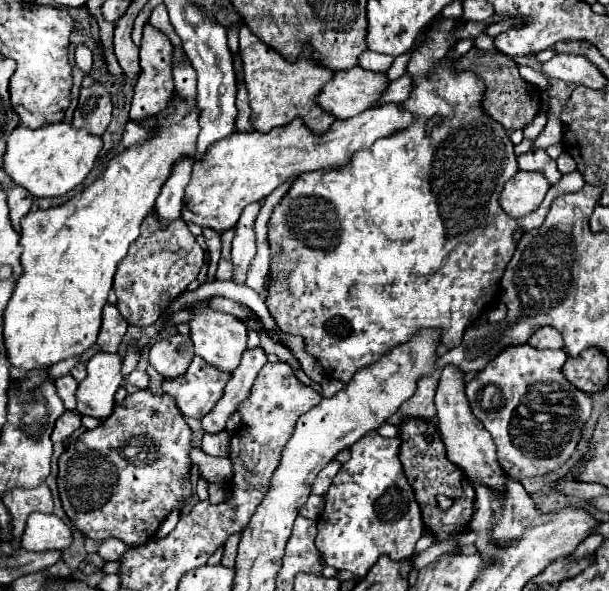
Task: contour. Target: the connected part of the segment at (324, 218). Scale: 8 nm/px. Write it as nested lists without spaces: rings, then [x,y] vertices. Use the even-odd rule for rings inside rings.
[[[443,18],[441,22],[433,22],[431,24],[431,34],[427,38],[425,44],[421,44],[415,52],[413,58],[409,60],[407,72],[413,76],[415,80],[415,88],[409,96],[409,100],[403,102],[403,106],[407,110],[411,110],[417,116],[417,122],[413,122],[413,126],[409,126],[403,132],[397,132],[393,136],[381,138],[373,144],[373,148],[369,150],[359,150],[351,162],[345,168],[337,168],[337,170],[319,170],[319,172],[309,172],[309,174],[301,174],[301,178],[297,178],[289,192],[279,200],[279,204],[273,208],[271,220],[267,224],[267,240],[269,240],[269,248],[271,248],[271,282],[269,282],[269,292],[267,292],[267,308],[271,312],[271,316],[275,318],[275,322],[279,324],[279,328],[289,334],[289,336],[301,336],[305,340],[305,352],[311,354],[317,364],[321,364],[321,368],[325,370],[327,378],[335,378],[341,382],[349,382],[351,376],[359,370],[365,368],[373,362],[377,362],[377,358],[381,358],[381,354],[385,354],[389,348],[393,348],[393,344],[401,344],[407,342],[419,328],[441,328],[443,332],[443,346],[447,348],[455,348],[459,346],[463,332],[467,326],[471,326],[483,310],[487,310],[489,306],[495,306],[495,302],[499,300],[499,280],[503,276],[503,270],[507,266],[507,262],[511,260],[517,244],[513,242],[513,232],[517,228],[529,232],[537,226],[543,224],[549,208],[559,195],[562,193],[575,192],[580,190],[584,184],[584,178],[578,170],[562,175],[561,180],[552,186],[547,192],[542,203],[534,211],[534,218],[509,218],[509,228],[499,228],[497,220],[503,214],[503,210],[499,208],[497,196],[501,192],[501,186],[505,180],[509,180],[517,170],[517,158],[513,154],[513,144],[505,134],[505,128],[501,128],[501,124],[493,122],[489,116],[485,116],[485,112],[481,110],[481,94],[483,94],[483,86],[477,80],[475,74],[455,74],[453,64],[445,62],[445,56],[449,52],[449,48],[455,44],[455,38],[451,38],[451,30],[457,26],[457,20],[449,20]],[[433,116],[441,116],[443,124],[437,126],[437,130],[433,130],[429,136],[425,134],[425,122],[427,118]]]

